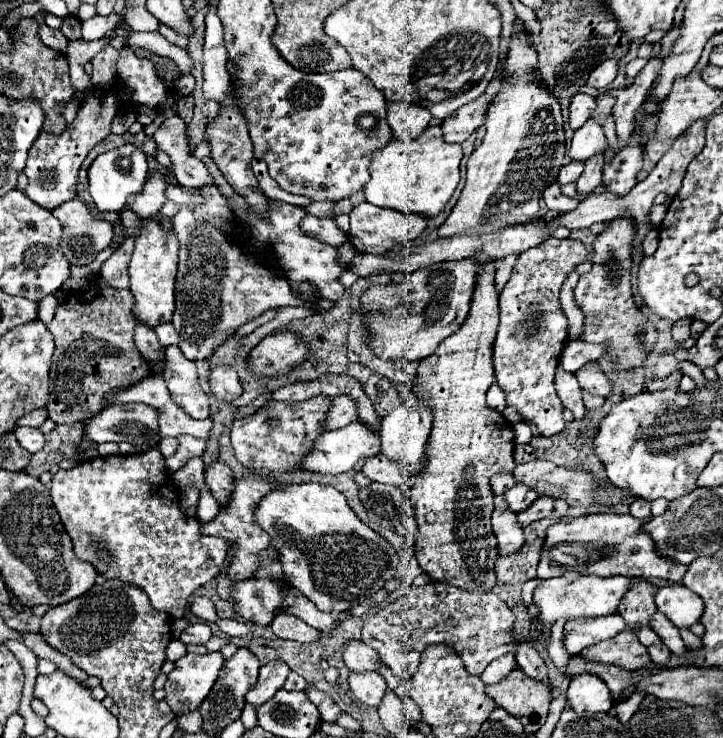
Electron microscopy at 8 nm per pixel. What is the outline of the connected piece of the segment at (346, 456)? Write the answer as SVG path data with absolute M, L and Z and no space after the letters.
M352 421L350 425L342 427L342 429L334 429L334 431L326 431L322 433L322 437L318 437L318 443L314 445L314 451L306 457L306 461L302 463L302 469L306 471L318 471L318 473L344 473L350 471L360 459L368 459L374 457L382 451L382 443L380 443L380 431L372 429L370 425L362 423L362 421Z

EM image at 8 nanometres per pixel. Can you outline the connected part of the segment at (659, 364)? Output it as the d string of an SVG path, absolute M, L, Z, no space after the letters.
M660 353L652 371L654 379L666 379L668 375L672 375L678 369L678 361L670 355L670 353Z

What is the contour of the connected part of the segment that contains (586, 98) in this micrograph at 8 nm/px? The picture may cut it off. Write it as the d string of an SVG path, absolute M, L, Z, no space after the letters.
M576 93L572 97L572 105L570 105L570 127L576 131L580 129L594 113L596 109L596 99L588 93Z

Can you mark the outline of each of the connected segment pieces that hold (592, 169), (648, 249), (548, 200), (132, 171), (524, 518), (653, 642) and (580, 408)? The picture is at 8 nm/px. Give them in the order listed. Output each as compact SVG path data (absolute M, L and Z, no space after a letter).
M602 153L590 157L584 161L584 173L576 181L578 195L590 195L594 189L602 183L602 169L604 169L604 157Z
M650 229L642 241L642 255L652 255L658 247L658 231Z
M554 183L554 185L550 185L550 187L544 191L544 203L546 203L548 209L554 209L554 211L558 211L558 215L562 215L562 213L574 211L580 201L574 199L574 197L562 195L562 193L560 193L560 185Z
M130 143L98 155L88 169L88 191L94 199L96 209L98 211L114 211L114 213L124 211L128 207L128 199L132 195L138 195L144 189L146 173L148 173L146 153Z
M540 495L540 497L534 501L534 505L530 505L530 509L524 509L522 513L516 515L516 521L518 521L518 525L524 529L524 527L530 525L532 521L550 517L550 515L552 515L552 509L554 509L554 499Z
M650 627L638 629L636 633L638 633L638 639L640 639L640 643L642 643L644 647L658 647L658 645L662 645L662 639L660 639Z
M558 367L554 383L556 383L558 397L574 413L574 421L580 421L584 417L584 413L586 413L586 407L582 403L582 389L580 389L580 385L576 381L576 375L564 371L562 367Z

